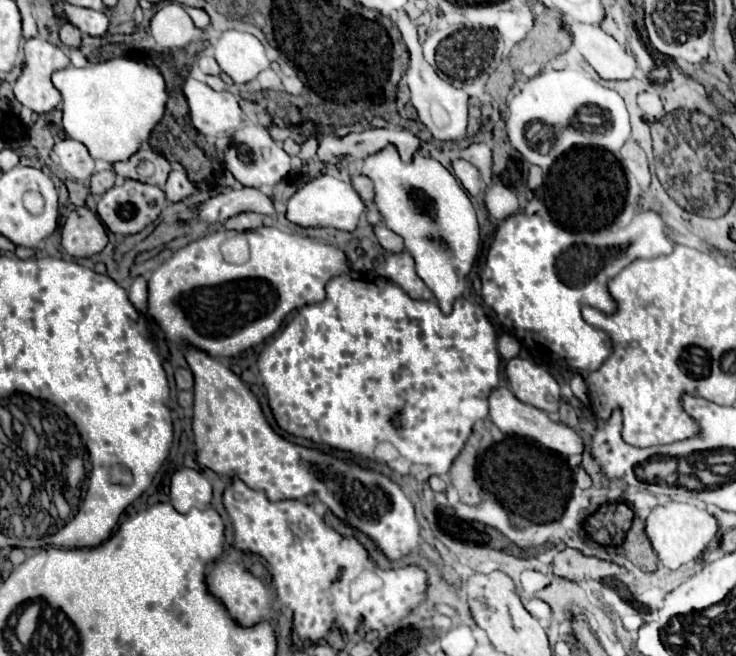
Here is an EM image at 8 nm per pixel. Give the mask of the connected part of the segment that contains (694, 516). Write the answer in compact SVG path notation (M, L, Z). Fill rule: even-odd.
M668 501L658 507L654 507L644 523L648 541L656 555L660 557L660 563L678 569L682 563L694 561L702 555L702 551L712 543L712 539L718 533L718 523L716 519L702 507L690 505L690 503L678 503L678 501Z

